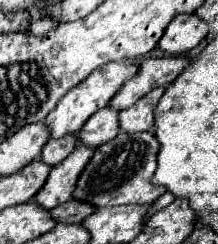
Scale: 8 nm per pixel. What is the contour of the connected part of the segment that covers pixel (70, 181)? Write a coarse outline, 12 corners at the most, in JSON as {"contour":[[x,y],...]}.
{"contour":[[79,144],[51,170],[35,200],[49,210],[73,196],[93,146]]}

